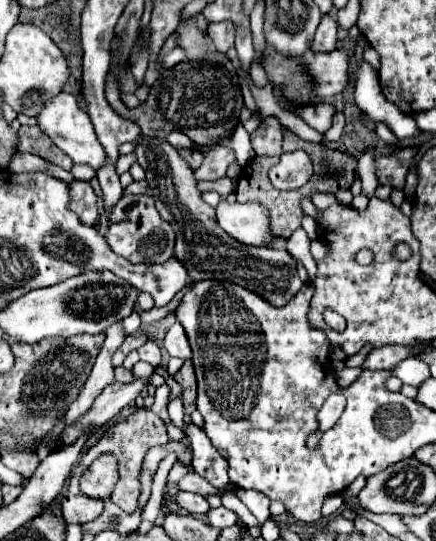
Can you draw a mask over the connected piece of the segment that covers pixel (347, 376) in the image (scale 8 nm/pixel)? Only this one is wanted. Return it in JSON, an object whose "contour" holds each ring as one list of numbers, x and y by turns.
{"contour":[[345,367,345,369,341,369,341,371,337,373,337,383,339,383,339,387,349,387,359,375,361,375,361,369,359,369,359,367,357,367,357,369]]}

